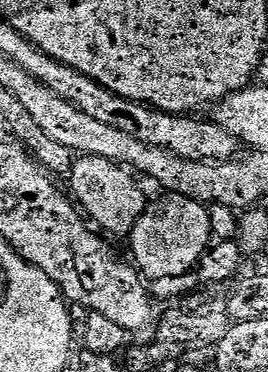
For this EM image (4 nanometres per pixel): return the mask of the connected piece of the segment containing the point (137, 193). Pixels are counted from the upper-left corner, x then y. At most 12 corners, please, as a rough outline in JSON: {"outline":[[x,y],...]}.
{"outline":[[80,155],[70,195],[104,233],[130,237],[147,209],[124,165]]}

